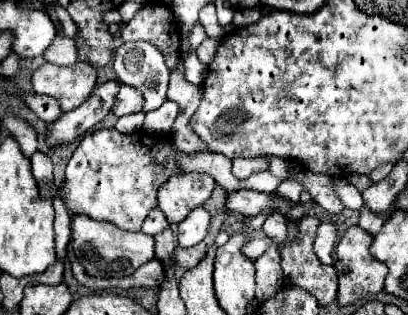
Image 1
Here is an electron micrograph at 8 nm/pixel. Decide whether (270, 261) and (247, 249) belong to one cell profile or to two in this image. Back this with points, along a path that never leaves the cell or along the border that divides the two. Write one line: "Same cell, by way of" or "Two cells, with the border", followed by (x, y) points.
Two cells, with the border (254, 261), (257, 260), (257, 257), (260, 257), (269, 248), (269, 245), (271, 243)

